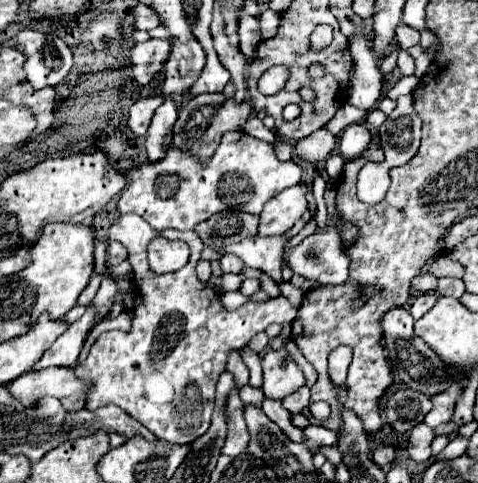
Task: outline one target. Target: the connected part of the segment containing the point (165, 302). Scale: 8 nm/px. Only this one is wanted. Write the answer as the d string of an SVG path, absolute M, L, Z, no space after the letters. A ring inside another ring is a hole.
M121 215L109 227L108 240L119 241L127 247L141 303L133 309L133 327L127 333L101 333L91 345L87 359L75 367L77 379L87 385L85 409L95 411L113 403L159 439L191 443L209 429L215 385L225 371L227 353L245 347L253 335L265 331L271 323L291 323L297 309L279 295L269 301L247 301L233 313L225 311L219 295L195 275L195 265L203 249L195 231L181 233L177 229L165 229L157 233L141 215ZM155 235L185 241L191 249L189 263L175 273L153 273L147 261L147 245Z

